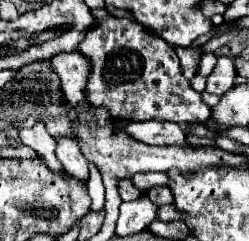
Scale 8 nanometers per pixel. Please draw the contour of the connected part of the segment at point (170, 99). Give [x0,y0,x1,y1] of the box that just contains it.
[79,16,213,124]

